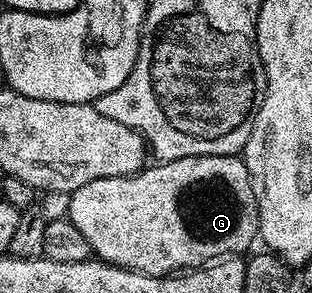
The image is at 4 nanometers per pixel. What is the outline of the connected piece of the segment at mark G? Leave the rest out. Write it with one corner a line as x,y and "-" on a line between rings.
194,154
191,158
179,158
173,162
161,161
160,166
149,165
139,173
114,176
113,178
91,180
88,184
70,194
68,199
68,213
66,218
78,228
85,237
91,253
101,262
108,262
112,266
121,266
127,270
137,270
143,274
157,276
171,276
177,272
187,272
197,266
203,266
221,256
240,256
244,249
253,241
257,241
260,232
260,217
258,216
258,204
254,200
254,188
252,178
248,175
248,169
243,157
230,154

